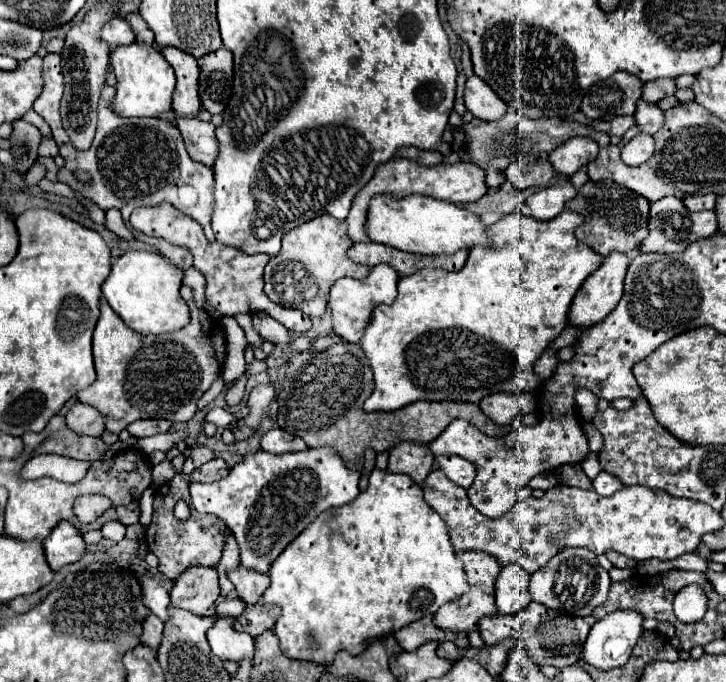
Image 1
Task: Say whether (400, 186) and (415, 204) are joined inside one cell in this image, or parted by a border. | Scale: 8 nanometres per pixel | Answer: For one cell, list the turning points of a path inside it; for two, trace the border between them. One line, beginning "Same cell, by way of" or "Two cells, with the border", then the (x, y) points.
Two cells, with the border (368, 209), (370, 201), (376, 195), (381, 194), (395, 195), (397, 198), (422, 194), (434, 197), (434, 199), (451, 201), (455, 204)

